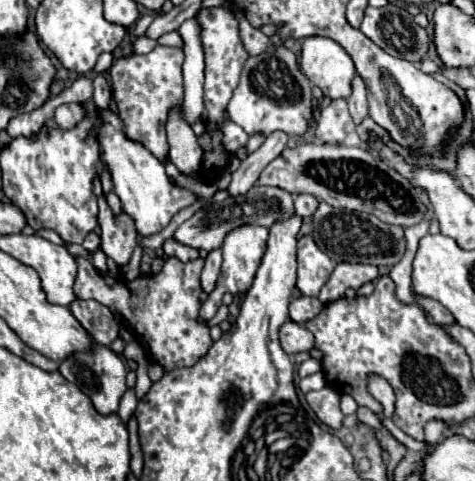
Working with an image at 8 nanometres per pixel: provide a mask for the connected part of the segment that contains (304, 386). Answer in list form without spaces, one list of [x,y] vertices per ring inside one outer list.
[[[319,371],[319,373],[313,373],[313,375],[309,375],[309,377],[305,377],[305,379],[301,379],[299,381],[299,389],[303,391],[303,393],[309,393],[309,391],[319,391],[319,389],[323,389],[327,383],[325,383],[325,375]]]

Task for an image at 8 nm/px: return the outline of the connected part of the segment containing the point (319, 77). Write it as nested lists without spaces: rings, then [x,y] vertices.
[[[307,37],[301,45],[301,71],[305,77],[321,87],[325,97],[347,99],[351,95],[351,79],[355,65],[345,49],[327,37]]]

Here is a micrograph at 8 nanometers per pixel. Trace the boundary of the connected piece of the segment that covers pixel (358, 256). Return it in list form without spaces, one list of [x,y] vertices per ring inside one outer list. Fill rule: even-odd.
[[[321,201],[319,209],[313,215],[313,241],[317,247],[329,255],[333,263],[369,263],[369,265],[385,265],[393,267],[397,265],[405,251],[407,251],[407,241],[405,241],[405,229],[387,225],[379,221],[371,213],[359,213],[359,211],[349,211],[349,209],[335,209],[329,203]]]

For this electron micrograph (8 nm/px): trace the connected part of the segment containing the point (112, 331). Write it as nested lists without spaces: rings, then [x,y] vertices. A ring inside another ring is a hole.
[[[77,299],[69,305],[69,309],[77,317],[77,321],[87,329],[87,333],[93,337],[95,343],[111,345],[111,341],[119,337],[117,321],[107,305],[101,305],[93,299],[89,301]]]

